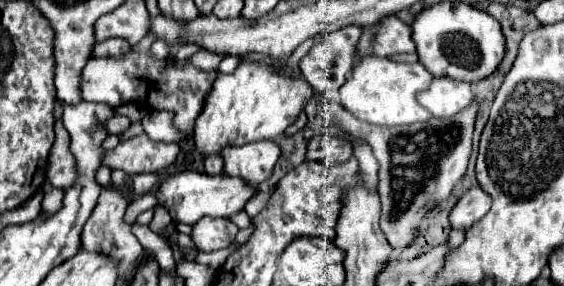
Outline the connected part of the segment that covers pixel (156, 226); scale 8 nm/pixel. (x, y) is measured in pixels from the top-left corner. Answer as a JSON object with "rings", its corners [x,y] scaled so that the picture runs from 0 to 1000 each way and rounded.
{"rings":[[[275,727],[275,755],[271,755],[264,797],[268,797],[275,818],[289,825],[293,804],[296,804],[296,790],[300,790],[300,776],[307,776],[307,769],[300,762],[300,741],[289,734],[289,727]]]}

